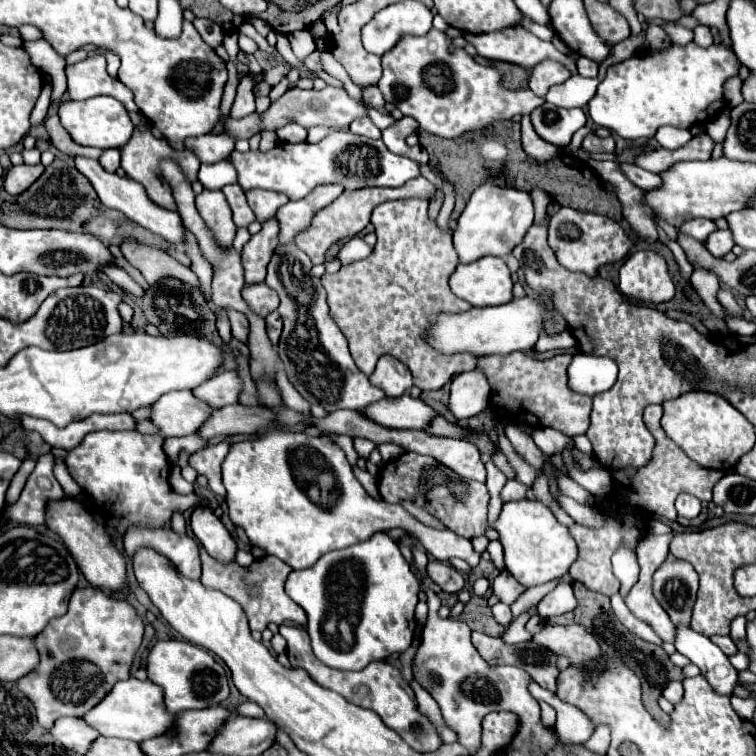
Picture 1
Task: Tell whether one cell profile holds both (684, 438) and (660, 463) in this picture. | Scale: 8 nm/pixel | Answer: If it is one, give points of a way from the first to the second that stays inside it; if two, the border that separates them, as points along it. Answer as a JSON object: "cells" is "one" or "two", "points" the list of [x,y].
{"cells":"two","points":[[663,405],[664,412],[660,423],[667,436],[674,440],[675,444],[697,464],[705,468],[723,471],[724,473]]}

